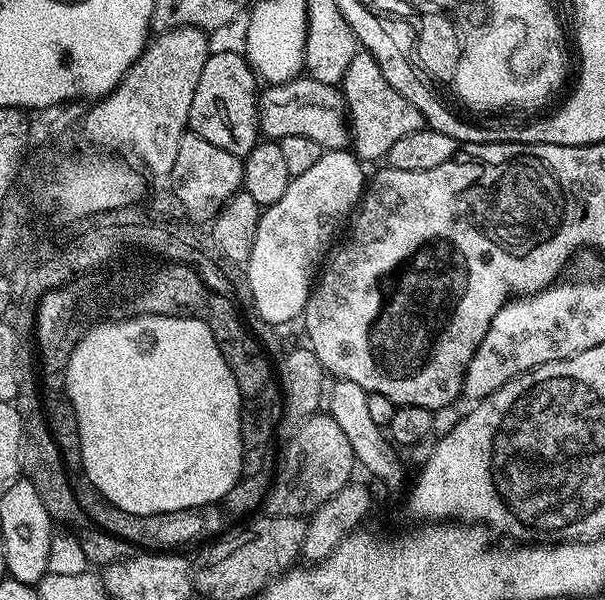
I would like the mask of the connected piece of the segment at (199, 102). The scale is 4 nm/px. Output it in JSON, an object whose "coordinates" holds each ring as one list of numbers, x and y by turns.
{"coordinates":[[235,52,210,54,191,100,189,130,243,160,259,140,258,105,259,79,248,58]]}

